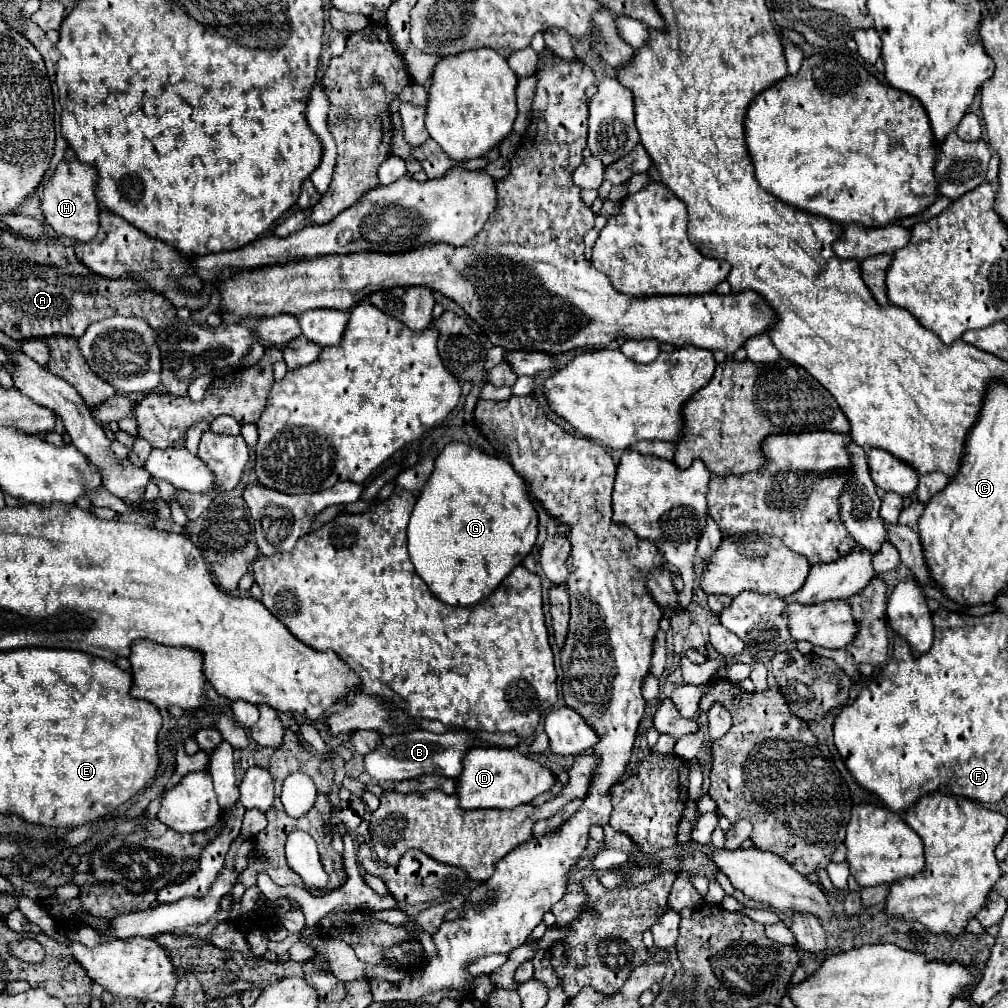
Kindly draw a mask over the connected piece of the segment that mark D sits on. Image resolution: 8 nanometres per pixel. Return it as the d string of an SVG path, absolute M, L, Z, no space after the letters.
M476 746L472 748L464 760L464 770L458 778L458 796L462 808L514 808L520 804L532 802L538 794L550 790L556 782L554 772L528 758L522 752L498 748L498 746Z

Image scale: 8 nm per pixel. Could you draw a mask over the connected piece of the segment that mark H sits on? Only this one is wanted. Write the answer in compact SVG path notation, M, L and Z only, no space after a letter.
M62 160L52 176L52 182L44 188L42 210L44 210L46 222L60 236L74 238L76 242L94 240L100 228L100 208L96 198L96 186L98 186L98 172L94 166L82 164L78 160L72 160L72 162Z

